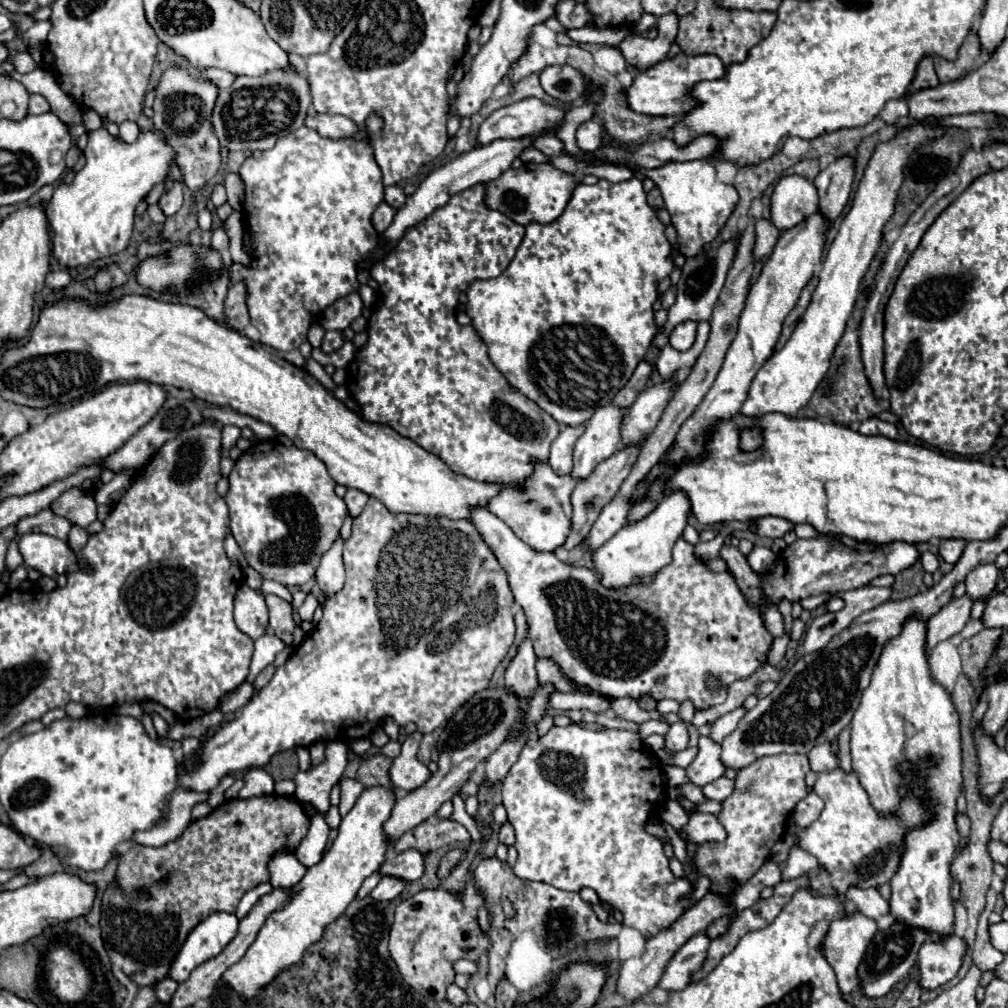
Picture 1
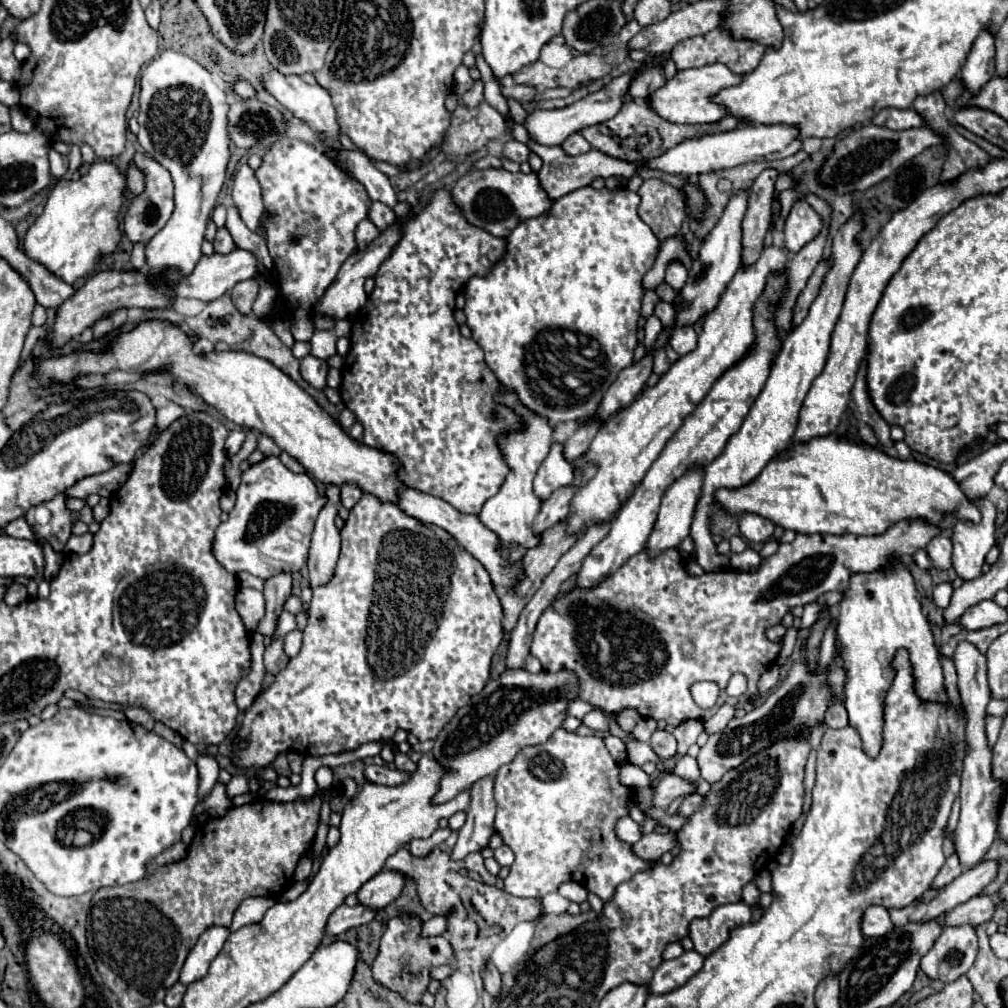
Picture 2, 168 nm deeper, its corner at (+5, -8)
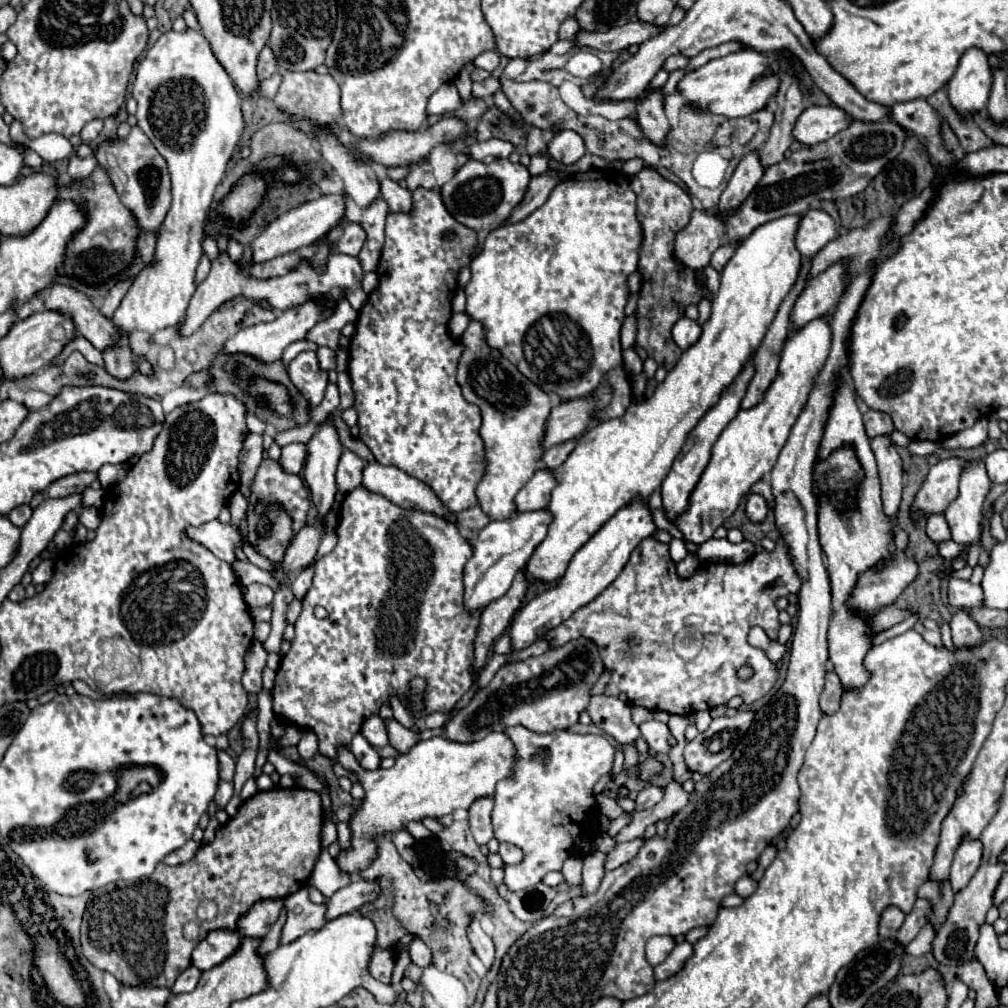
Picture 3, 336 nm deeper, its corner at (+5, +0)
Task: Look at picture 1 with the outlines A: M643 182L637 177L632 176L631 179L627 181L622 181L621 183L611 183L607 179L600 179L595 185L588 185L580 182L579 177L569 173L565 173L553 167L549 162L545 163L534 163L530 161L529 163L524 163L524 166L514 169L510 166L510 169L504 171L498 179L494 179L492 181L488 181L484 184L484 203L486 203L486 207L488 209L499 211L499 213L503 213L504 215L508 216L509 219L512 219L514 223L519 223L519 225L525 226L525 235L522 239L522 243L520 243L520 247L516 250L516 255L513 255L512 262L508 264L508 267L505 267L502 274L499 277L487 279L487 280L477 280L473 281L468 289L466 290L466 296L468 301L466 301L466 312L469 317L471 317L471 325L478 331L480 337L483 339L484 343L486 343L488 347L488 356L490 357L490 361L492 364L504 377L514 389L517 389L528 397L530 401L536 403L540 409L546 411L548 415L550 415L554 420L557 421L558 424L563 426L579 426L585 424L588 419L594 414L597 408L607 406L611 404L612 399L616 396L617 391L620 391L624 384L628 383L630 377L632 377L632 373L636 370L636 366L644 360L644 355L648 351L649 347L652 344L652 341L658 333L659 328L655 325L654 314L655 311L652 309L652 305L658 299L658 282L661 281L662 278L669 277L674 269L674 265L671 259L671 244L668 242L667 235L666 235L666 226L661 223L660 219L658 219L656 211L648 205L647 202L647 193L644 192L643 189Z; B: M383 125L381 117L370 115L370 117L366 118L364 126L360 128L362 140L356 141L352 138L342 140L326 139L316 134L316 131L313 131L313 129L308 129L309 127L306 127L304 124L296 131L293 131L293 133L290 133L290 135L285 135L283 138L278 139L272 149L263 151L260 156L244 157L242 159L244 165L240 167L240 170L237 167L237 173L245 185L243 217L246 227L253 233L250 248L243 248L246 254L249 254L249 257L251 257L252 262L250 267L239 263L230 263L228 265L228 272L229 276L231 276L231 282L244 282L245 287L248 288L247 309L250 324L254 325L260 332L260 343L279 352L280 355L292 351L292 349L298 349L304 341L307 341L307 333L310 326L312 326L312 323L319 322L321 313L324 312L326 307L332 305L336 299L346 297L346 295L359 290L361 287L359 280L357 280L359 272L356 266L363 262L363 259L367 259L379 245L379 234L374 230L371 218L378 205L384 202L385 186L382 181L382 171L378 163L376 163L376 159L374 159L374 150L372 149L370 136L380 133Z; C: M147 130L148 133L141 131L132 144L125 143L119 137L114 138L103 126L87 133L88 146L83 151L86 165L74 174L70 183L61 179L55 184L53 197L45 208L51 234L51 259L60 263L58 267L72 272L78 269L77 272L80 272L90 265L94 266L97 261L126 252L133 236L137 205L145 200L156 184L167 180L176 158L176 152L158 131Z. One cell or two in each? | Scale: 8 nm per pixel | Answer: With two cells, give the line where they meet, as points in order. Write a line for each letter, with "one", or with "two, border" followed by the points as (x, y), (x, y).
A: two, border (579, 181), (562, 212), (554, 220), (545, 223), (531, 221), (524, 225)
B: one
C: one

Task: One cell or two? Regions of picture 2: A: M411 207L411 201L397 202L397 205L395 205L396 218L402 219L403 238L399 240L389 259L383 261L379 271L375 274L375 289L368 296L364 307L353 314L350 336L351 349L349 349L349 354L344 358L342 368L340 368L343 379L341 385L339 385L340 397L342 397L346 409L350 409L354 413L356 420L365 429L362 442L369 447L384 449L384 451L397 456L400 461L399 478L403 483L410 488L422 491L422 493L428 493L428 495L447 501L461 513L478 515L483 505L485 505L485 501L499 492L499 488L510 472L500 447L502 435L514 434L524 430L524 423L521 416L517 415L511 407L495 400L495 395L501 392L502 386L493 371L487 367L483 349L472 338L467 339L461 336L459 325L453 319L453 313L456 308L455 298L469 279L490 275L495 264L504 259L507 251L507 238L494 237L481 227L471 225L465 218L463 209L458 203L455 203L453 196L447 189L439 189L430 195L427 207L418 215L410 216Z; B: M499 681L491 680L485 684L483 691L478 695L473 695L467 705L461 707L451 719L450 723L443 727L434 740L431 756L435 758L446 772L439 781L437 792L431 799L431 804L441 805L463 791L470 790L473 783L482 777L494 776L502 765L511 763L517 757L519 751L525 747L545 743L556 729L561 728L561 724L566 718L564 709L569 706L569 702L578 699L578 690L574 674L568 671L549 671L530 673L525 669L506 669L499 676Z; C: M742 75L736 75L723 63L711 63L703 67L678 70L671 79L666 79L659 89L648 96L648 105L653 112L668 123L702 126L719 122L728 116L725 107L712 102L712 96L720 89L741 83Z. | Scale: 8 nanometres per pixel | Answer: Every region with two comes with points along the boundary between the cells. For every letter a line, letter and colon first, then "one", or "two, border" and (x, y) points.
A: one
B: one
C: one

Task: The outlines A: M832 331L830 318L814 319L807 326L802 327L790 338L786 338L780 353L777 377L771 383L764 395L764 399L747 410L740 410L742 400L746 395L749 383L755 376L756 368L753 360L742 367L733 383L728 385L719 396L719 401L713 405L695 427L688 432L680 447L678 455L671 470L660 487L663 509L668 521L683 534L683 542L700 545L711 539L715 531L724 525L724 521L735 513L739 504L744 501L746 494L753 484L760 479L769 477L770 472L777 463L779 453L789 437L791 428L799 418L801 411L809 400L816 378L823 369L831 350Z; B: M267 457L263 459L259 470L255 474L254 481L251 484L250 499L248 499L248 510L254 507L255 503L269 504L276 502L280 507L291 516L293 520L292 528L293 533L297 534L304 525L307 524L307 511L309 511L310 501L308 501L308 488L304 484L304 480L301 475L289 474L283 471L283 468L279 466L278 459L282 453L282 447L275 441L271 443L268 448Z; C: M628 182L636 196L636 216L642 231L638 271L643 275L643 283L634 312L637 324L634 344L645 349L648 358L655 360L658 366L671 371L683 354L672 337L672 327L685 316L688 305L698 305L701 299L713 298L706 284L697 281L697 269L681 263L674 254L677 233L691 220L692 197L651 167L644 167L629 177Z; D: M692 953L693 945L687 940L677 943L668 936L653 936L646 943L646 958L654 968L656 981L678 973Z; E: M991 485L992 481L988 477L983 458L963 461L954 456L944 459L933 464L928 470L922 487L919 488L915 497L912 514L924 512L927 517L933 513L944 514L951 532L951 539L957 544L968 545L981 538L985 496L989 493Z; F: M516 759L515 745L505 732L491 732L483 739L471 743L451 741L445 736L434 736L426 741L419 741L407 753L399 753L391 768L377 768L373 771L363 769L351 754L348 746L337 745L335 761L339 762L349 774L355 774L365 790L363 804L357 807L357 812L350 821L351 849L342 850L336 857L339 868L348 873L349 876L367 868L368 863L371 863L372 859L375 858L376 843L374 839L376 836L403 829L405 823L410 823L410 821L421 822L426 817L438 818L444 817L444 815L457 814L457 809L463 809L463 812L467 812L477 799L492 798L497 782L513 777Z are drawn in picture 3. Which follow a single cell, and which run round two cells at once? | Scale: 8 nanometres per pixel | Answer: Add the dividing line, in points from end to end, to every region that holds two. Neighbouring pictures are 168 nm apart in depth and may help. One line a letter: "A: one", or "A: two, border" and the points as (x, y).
A: two, border (739, 409), (712, 445), (708, 462), (688, 496), (686, 508), (672, 520)
B: one
C: one
D: two, border (677, 943), (670, 950), (670, 953), (654, 968)
E: two, border (963, 461), (959, 468), (957, 493), (944, 509), (944, 513)
F: one

